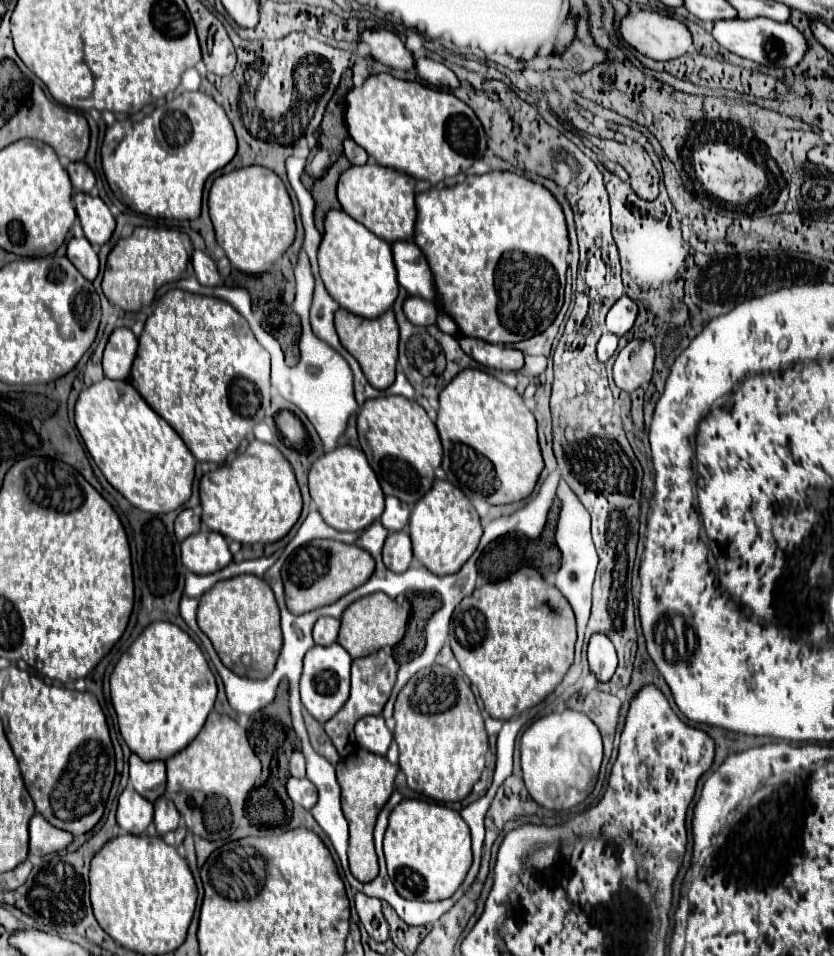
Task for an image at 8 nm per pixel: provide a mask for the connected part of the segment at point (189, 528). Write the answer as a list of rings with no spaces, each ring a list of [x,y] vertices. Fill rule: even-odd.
[[[184,509],[174,521],[174,533],[176,533],[178,541],[182,541],[188,535],[198,533],[198,531],[200,531],[200,517],[194,515],[192,509]]]

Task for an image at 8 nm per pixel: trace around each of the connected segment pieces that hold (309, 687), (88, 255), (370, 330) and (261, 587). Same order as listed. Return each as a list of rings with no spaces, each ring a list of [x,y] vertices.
[[[332,643],[328,647],[314,645],[312,649],[308,649],[304,657],[302,679],[300,679],[300,697],[302,697],[302,705],[306,707],[306,711],[320,723],[326,723],[328,719],[332,719],[348,699],[350,663],[352,663],[350,653],[346,653],[346,649],[342,649],[342,645],[338,643]]]
[[[72,237],[68,241],[68,247],[66,247],[66,257],[72,261],[72,265],[88,279],[88,281],[94,281],[96,275],[98,275],[98,255],[96,251],[92,249],[92,245],[88,243],[88,239],[84,237]]]
[[[338,309],[334,323],[344,349],[350,351],[350,355],[362,365],[362,371],[370,381],[370,385],[374,385],[376,389],[390,387],[396,377],[396,359],[398,359],[398,325],[392,309],[388,309],[384,315],[376,319],[364,319],[354,313],[348,313],[346,309]]]
[[[238,575],[224,579],[200,597],[198,627],[212,641],[220,661],[240,677],[266,679],[276,665],[282,631],[280,613],[270,585],[256,575]]]

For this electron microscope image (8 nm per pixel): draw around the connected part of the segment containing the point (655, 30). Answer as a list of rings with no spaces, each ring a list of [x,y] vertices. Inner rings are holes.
[[[630,9],[626,13],[626,17],[622,17],[620,21],[620,37],[632,45],[638,53],[656,59],[656,61],[670,61],[676,57],[682,57],[690,45],[692,45],[692,37],[690,31],[686,29],[684,23],[680,23],[674,17],[668,15],[660,15],[656,11],[644,11],[644,9]]]

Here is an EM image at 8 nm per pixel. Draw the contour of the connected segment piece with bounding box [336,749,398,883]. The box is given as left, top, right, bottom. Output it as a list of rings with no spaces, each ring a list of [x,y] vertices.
[[[356,749],[352,755],[340,759],[336,765],[336,777],[342,789],[342,811],[350,827],[350,839],[348,839],[348,865],[352,875],[368,883],[378,875],[378,859],[374,853],[374,841],[372,831],[376,823],[376,815],[382,809],[382,805],[388,801],[392,789],[394,789],[394,777],[398,767],[392,765],[386,757],[374,755],[366,749]]]

